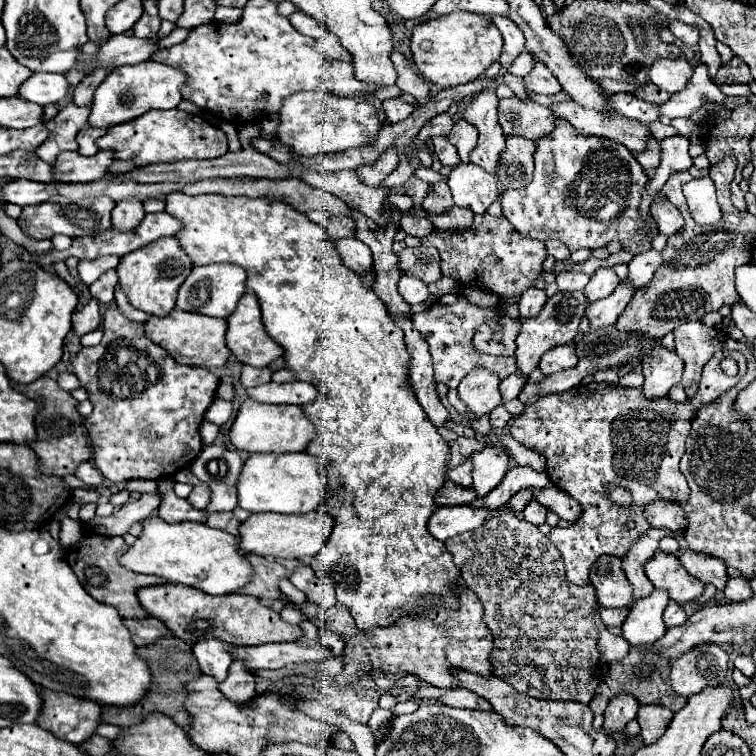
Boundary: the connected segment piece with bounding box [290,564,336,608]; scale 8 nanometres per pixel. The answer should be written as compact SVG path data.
M300 566L294 570L294 574L290 576L290 582L302 590L310 602L322 606L322 608L332 608L336 604L336 596L332 590L332 584L328 580L320 580L312 566Z

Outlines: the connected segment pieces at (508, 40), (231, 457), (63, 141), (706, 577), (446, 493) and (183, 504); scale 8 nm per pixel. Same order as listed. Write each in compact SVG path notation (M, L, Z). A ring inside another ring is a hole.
M492 16L494 26L500 30L504 44L502 44L502 54L498 58L498 62L502 66L508 66L522 50L524 50L524 34L522 30L506 16Z
M204 446L200 458L190 466L196 478L212 486L212 502L206 512L234 510L238 506L238 478L242 472L244 460L238 450L228 450L226 446Z
M74 102L66 104L58 112L56 120L46 124L48 130L50 130L50 136L48 136L48 142L44 142L44 146L40 146L36 150L36 154L44 162L54 164L60 152L64 152L64 150L78 150L76 134L80 130L80 126L86 126L90 110L92 110L90 106L76 106Z
M680 550L678 560L692 576L700 578L704 584L714 584L718 590L724 590L728 574L720 558L714 558L702 552L694 552L694 550Z
M444 482L444 486L440 488L440 492L436 492L434 496L438 506L446 506L446 504L472 504L476 500L476 494L472 488L464 488L458 486L454 482Z
M172 478L160 480L160 494L162 502L158 508L158 516L166 522L182 522L182 520L194 520L194 522L206 522L206 512L196 510L186 498L176 496L172 488Z

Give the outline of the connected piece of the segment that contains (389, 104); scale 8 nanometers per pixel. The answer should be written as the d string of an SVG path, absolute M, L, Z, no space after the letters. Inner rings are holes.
M394 98L394 100L384 100L382 110L384 110L388 122L400 122L400 120L406 120L414 112L414 106L402 102L400 98Z

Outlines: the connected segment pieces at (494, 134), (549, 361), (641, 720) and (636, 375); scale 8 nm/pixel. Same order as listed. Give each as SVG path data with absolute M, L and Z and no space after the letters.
M482 90L470 98L464 110L464 120L480 132L478 146L470 154L470 160L490 174L494 174L500 152L506 146L506 136L498 124L498 102L500 100L494 90Z
M564 344L564 346L556 346L552 350L548 350L548 354L544 354L544 358L540 360L540 370L550 376L554 372L562 372L576 366L576 352L572 346Z
M640 706L636 720L640 724L640 738L644 744L654 744L672 720L672 712L664 706Z
M628 372L626 376L620 378L620 386L626 386L626 388L642 388L644 386L644 376L640 372Z

